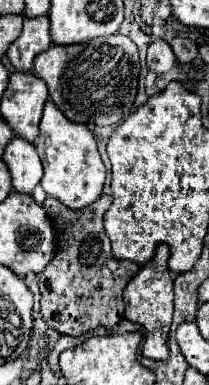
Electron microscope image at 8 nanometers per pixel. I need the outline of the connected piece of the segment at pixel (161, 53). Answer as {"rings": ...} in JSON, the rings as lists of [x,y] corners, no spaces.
{"rings":[[[165,40],[151,42],[147,50],[147,68],[155,74],[165,74],[173,68],[173,64],[175,64],[175,54],[171,46]]]}

